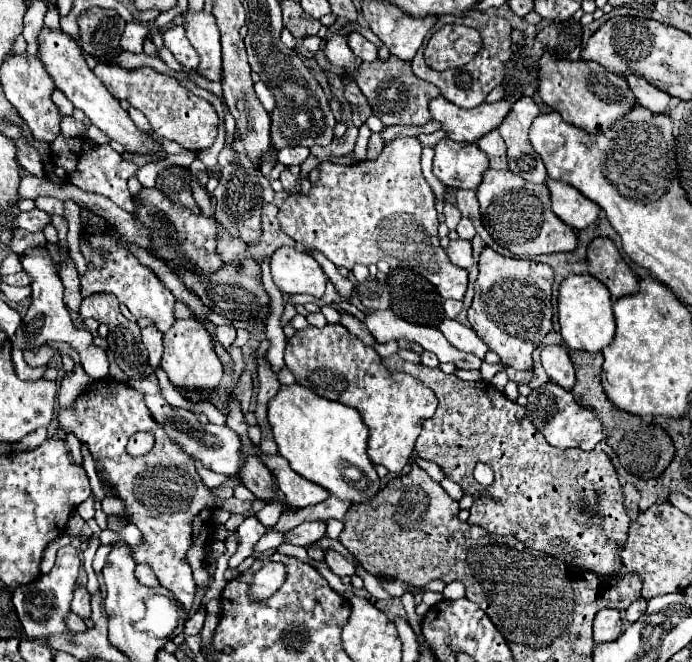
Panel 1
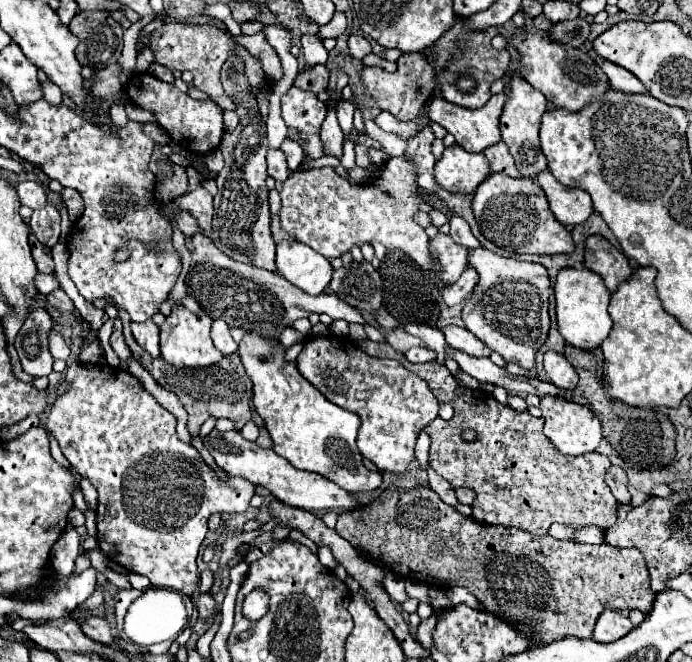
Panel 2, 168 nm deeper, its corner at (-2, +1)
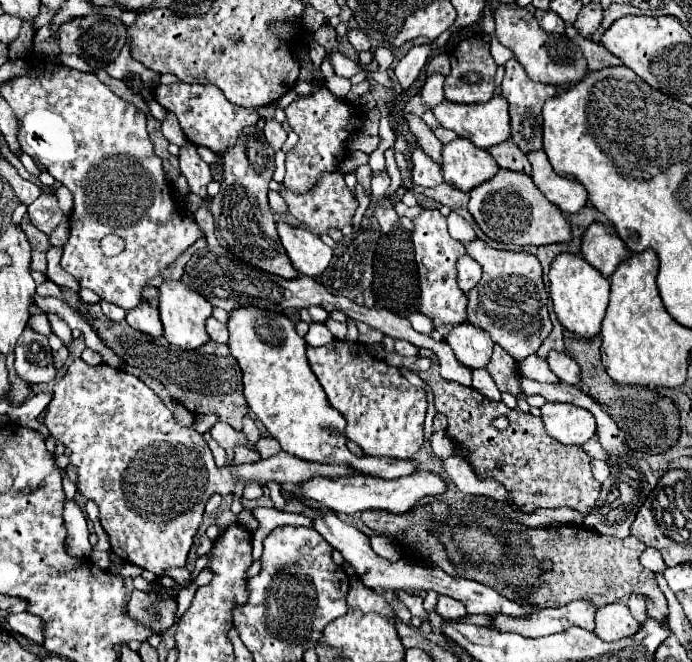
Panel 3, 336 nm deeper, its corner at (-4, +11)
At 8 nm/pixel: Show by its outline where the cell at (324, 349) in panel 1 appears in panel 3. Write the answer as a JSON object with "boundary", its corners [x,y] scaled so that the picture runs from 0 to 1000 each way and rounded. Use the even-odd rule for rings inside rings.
{"boundary":[[[481,514],[461,526],[444,523],[444,541],[478,613],[499,625],[501,662],[519,671],[530,689],[588,695],[608,677],[617,595],[591,580],[577,556],[536,538],[527,520],[499,514]]]}

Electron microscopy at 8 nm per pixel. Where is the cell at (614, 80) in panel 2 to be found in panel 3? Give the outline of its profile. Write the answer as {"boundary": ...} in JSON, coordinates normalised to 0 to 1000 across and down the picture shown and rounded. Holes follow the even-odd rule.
{"boundary":[[[819,39],[816,48],[845,79],[845,88],[851,94],[851,106],[871,106],[871,103],[880,103],[880,100],[900,100],[900,94],[892,85],[886,85],[871,66],[863,66],[854,57],[842,57],[828,39]]]}

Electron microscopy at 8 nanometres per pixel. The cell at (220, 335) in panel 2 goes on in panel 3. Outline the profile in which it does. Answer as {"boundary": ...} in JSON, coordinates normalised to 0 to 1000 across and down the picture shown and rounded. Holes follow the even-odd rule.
{"boundary":[[[308,477],[299,483],[299,502],[305,508],[305,514],[311,517],[328,517],[331,514],[331,498],[328,498],[328,489],[319,489],[316,483],[311,483]]]}

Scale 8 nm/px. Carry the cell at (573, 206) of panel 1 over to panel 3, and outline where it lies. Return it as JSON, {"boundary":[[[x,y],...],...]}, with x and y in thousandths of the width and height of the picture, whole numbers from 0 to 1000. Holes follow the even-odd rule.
{"boundary":[[[767,230],[762,233],[762,239],[770,251],[770,260],[767,260],[770,275],[793,305],[808,311],[811,320],[828,323],[848,308],[848,287],[834,272],[805,266],[788,230]]]}

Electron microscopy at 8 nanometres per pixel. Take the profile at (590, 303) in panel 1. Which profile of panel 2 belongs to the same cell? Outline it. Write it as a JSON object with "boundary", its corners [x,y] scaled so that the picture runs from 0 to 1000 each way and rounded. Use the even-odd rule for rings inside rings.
{"boundary":[[[814,405],[802,423],[802,468],[805,468],[805,489],[811,508],[834,526],[857,529],[868,523],[868,517],[883,502],[883,477],[877,471],[883,444],[877,441],[871,420],[848,405]]]}

